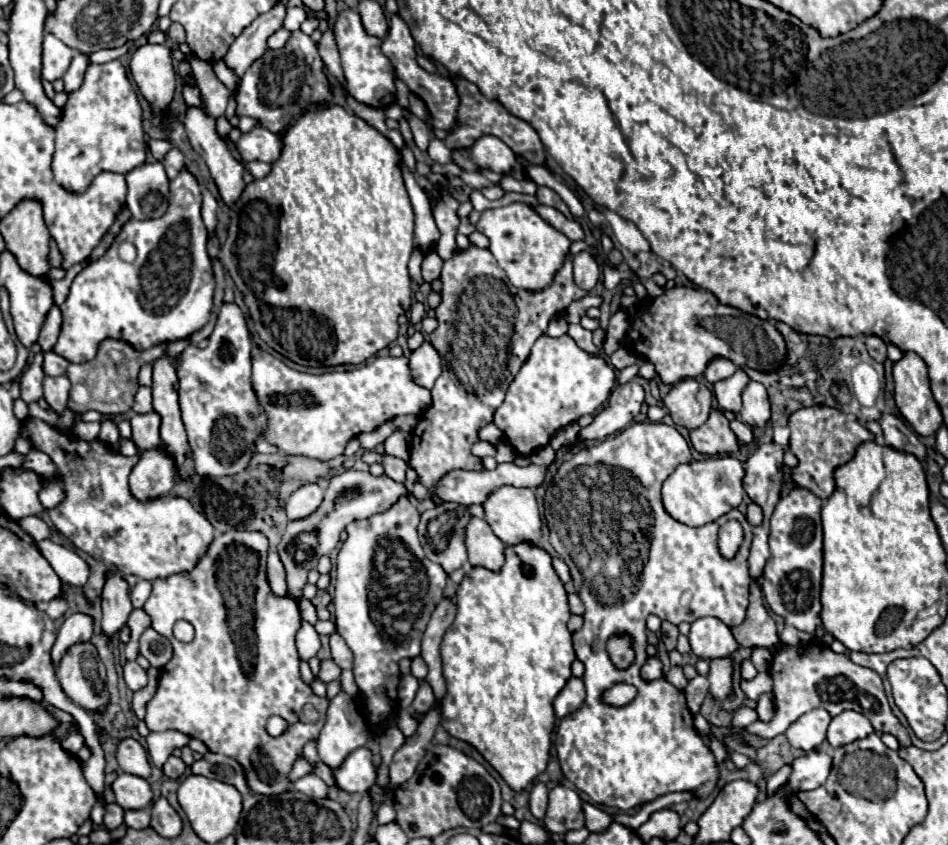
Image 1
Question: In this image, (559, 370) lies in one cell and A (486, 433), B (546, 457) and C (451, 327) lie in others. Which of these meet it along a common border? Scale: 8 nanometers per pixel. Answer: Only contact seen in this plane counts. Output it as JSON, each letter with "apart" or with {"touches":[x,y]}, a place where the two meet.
{"A":{"touches":[499,429]},"B":{"touches":[538,449]},"C":{"touches":[515,375]}}

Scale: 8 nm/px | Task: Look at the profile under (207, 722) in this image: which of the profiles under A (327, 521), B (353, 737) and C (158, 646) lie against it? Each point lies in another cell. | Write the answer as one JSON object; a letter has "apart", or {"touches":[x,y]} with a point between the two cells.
{"A":{"touches":[292,598]},"B":{"touches":[325,721]},"C":{"touches":[169,641]}}

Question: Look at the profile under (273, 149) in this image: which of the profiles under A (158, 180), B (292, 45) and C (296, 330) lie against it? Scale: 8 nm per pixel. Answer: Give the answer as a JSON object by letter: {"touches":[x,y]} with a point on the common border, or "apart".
{"A":"apart","B":{"touches":[269,130]},"C":{"touches":[280,151]}}

